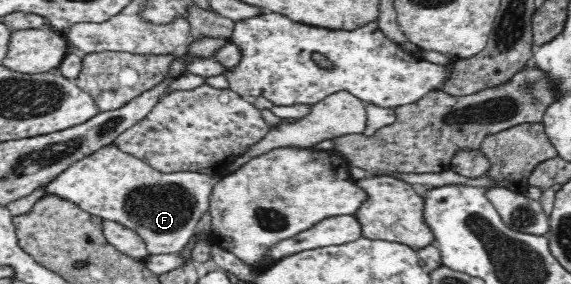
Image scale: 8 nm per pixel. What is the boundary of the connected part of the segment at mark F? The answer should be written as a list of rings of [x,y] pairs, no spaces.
[[[115,143],[102,147],[88,157],[70,166],[54,182],[45,187],[45,194],[58,196],[74,202],[89,215],[114,221],[135,230],[152,254],[174,254],[180,252],[194,236],[196,225],[202,214],[209,210],[209,200],[214,186],[219,182],[215,175],[179,171],[164,174],[146,164],[142,159],[122,152]]]

